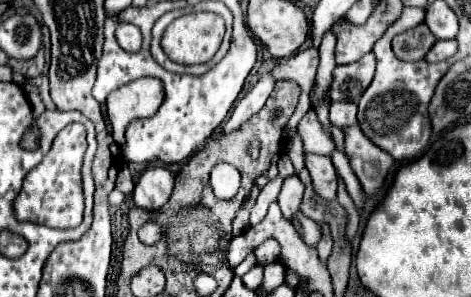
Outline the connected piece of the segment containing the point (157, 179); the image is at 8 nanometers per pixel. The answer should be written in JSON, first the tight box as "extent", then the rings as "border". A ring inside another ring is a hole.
{"extent":[133,167,175,211],"border":[[[151,167],[139,177],[133,191],[133,203],[141,209],[157,211],[169,201],[173,185],[175,185],[173,171],[163,167]]]}

